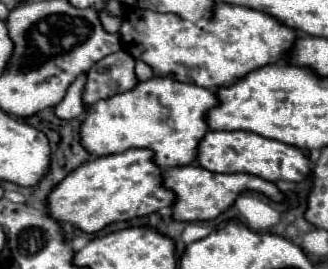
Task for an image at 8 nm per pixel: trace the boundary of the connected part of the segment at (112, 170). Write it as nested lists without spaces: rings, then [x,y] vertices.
[[[131,148],[121,154],[97,156],[73,170],[49,194],[49,216],[57,222],[71,222],[85,232],[99,232],[111,222],[153,214],[173,204],[173,192],[161,186],[163,172],[153,162],[149,148]]]

